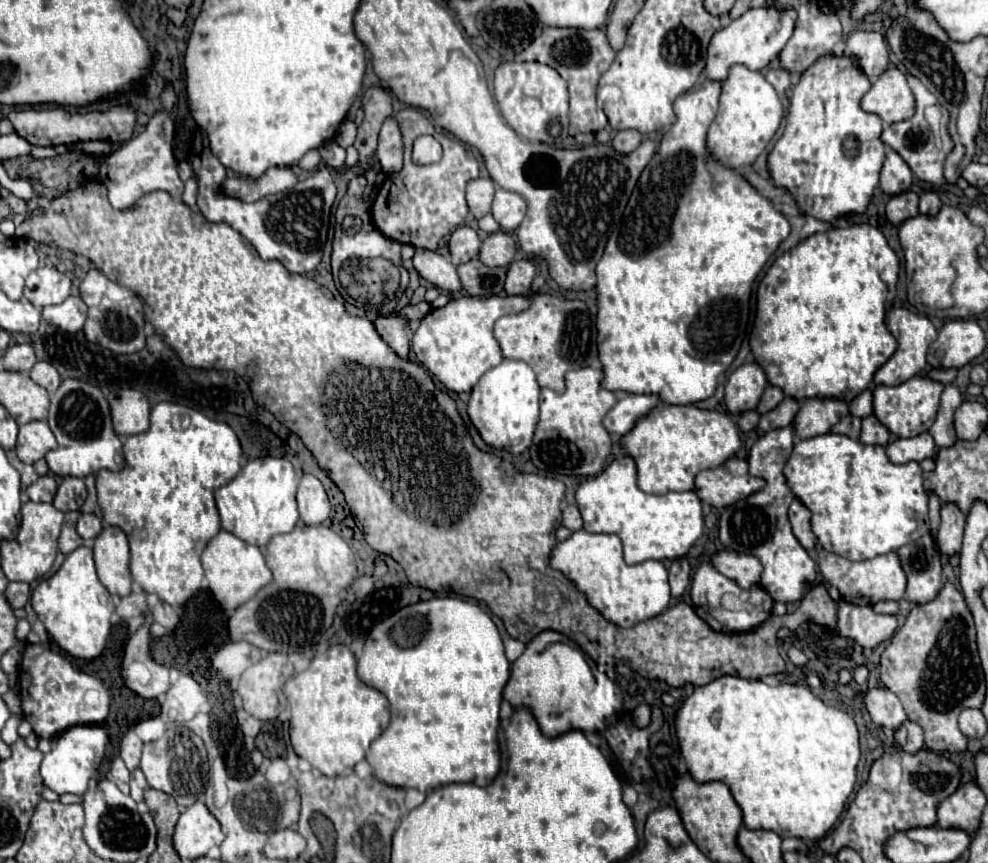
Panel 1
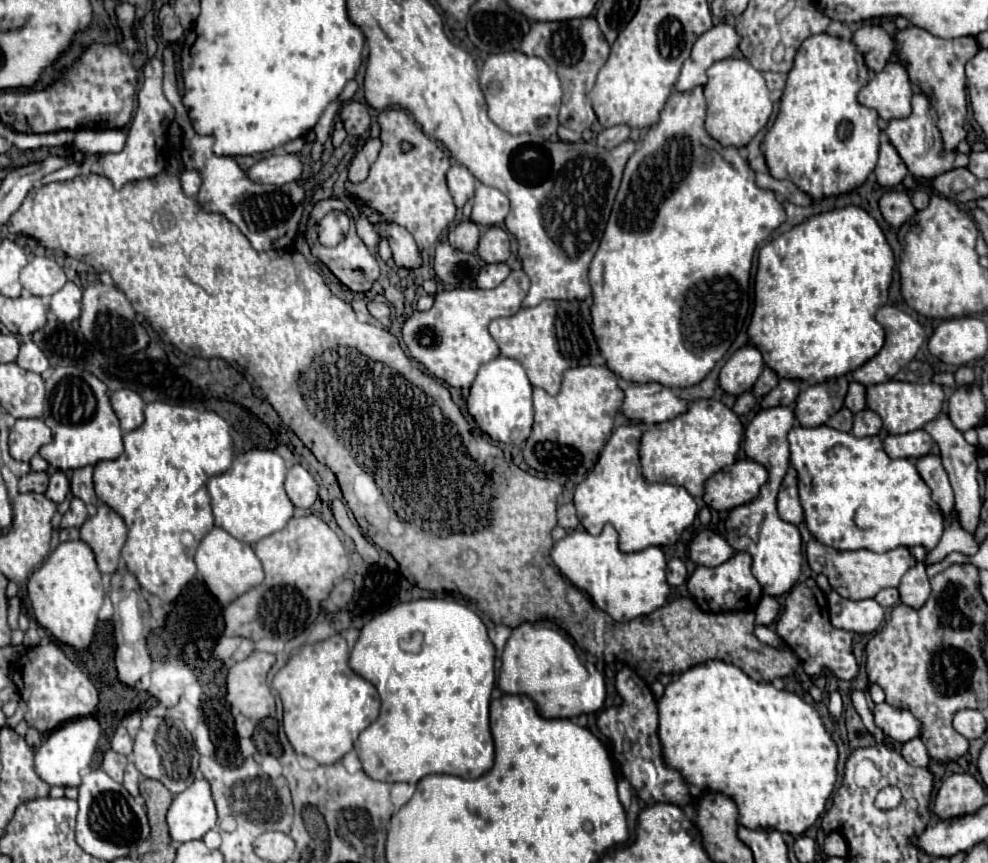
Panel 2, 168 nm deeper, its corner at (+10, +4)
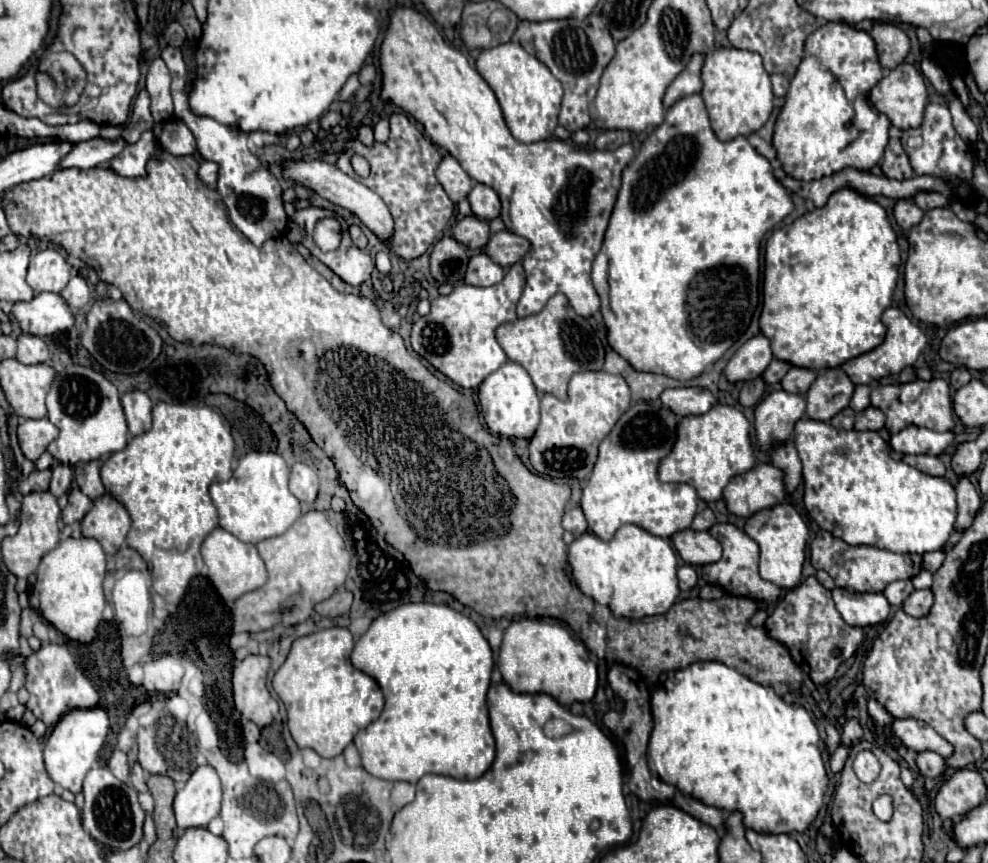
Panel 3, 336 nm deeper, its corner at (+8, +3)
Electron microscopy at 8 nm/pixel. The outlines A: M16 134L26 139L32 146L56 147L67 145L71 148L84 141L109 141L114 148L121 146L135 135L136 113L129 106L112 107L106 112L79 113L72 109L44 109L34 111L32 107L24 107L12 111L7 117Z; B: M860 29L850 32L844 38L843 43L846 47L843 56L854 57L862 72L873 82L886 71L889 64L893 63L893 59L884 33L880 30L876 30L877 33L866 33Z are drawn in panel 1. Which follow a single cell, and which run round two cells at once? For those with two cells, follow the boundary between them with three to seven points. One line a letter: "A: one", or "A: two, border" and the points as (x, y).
A: one
B: one

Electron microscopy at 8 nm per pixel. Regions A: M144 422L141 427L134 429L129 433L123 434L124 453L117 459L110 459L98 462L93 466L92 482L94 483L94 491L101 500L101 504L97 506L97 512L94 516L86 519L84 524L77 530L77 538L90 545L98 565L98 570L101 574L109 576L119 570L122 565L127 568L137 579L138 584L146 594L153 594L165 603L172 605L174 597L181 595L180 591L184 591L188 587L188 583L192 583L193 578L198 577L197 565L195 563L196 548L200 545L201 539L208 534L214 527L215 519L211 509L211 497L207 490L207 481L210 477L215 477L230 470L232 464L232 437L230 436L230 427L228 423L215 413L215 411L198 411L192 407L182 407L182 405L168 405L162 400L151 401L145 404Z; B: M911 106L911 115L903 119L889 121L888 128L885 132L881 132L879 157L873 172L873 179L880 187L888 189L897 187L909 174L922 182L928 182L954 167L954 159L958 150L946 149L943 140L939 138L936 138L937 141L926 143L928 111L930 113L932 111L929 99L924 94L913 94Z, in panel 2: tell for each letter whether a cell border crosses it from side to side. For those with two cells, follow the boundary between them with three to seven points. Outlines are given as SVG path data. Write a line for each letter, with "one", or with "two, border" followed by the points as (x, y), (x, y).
A: two, border (101, 504), (107, 504), (126, 525), (126, 538), (120, 551), (122, 564)
B: two, border (885, 132), (884, 134), (897, 150), (909, 173)

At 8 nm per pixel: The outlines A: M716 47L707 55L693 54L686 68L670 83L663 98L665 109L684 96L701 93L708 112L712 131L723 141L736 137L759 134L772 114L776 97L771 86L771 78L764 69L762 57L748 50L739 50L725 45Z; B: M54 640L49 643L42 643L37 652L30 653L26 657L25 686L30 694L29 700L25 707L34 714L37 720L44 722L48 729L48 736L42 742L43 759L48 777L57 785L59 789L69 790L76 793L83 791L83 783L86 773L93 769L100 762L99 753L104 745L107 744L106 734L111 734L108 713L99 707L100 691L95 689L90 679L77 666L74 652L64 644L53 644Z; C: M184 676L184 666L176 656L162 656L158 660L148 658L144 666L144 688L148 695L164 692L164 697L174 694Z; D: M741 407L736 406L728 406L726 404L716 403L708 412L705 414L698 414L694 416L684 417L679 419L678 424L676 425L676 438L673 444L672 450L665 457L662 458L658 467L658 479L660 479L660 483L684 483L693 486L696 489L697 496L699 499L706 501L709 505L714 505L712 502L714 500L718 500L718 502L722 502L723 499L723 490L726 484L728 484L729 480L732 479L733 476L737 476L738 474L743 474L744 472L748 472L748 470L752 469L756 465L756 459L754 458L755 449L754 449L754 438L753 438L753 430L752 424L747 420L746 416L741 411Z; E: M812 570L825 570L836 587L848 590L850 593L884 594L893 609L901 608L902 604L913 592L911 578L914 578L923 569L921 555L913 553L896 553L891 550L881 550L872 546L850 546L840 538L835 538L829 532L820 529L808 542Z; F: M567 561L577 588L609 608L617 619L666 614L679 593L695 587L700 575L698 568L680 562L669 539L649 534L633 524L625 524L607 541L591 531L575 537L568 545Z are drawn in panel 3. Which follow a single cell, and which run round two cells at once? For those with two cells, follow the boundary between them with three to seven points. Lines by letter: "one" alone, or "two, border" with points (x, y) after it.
A: two, border (705, 55), (700, 72), (701, 92)
B: two, border (98, 707), (72, 709), (49, 731)
C: one
D: one
E: two, border (910, 579), (895, 579), (881, 593)
F: two, border (680, 562), (676, 567), (676, 576), (681, 591)

